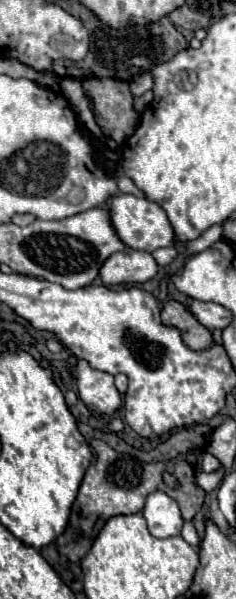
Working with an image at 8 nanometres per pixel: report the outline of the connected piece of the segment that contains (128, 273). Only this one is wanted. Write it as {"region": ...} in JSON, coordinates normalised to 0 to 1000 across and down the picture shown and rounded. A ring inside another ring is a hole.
{"region":[[[513,417],[470,424],[428,451],[419,464],[445,477],[487,474],[606,474],[665,457],[665,441],[631,421],[606,417]]]}

